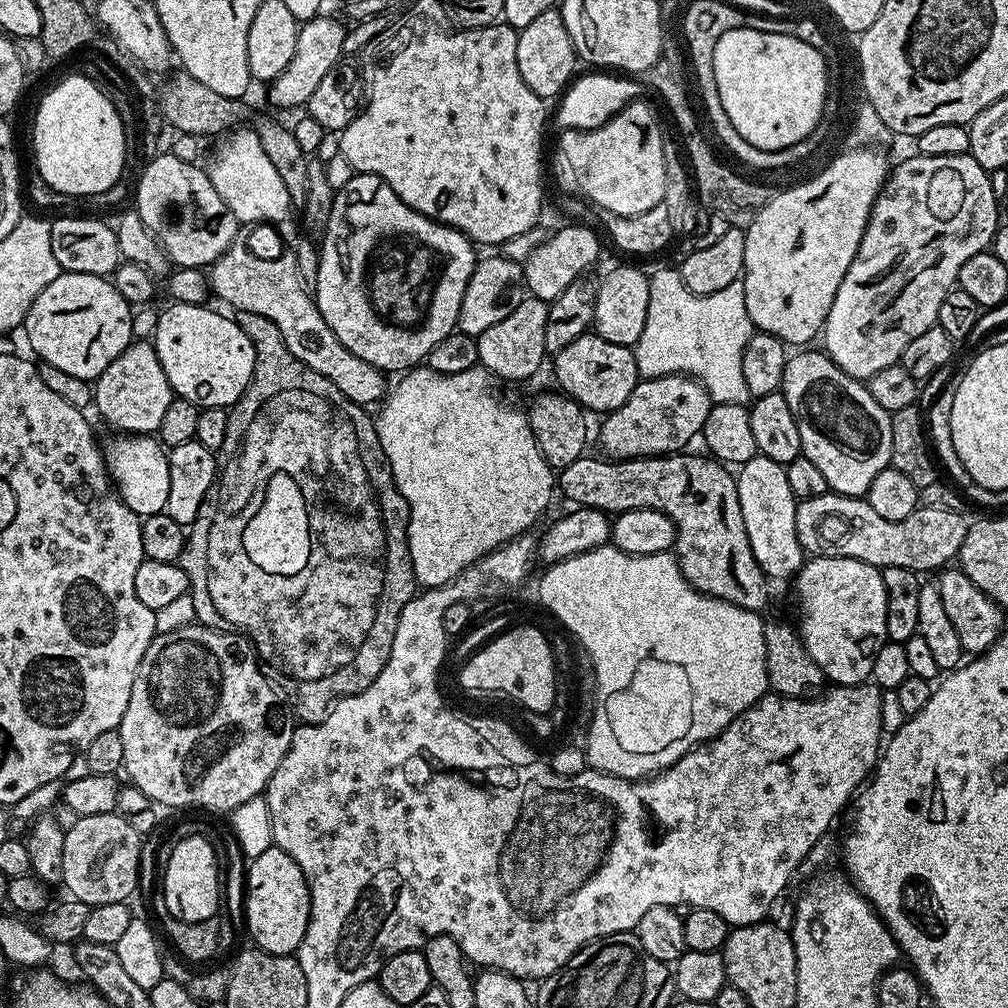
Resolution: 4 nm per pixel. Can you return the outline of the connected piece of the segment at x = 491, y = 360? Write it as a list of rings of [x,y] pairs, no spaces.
[[[526,298],[502,322],[490,326],[481,336],[476,337],[479,367],[491,372],[493,377],[504,380],[528,380],[546,359],[546,318],[548,304],[535,298]]]

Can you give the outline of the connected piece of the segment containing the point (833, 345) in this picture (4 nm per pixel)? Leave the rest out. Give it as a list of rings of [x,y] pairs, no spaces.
[[[912,154],[909,160],[904,160],[900,165],[893,167],[888,174],[888,181],[878,194],[878,198],[872,207],[872,213],[868,219],[866,230],[862,234],[862,242],[858,246],[858,254],[854,254],[854,262],[846,270],[846,278],[842,278],[842,286],[838,286],[838,294],[834,294],[834,302],[830,306],[830,314],[822,320],[822,345],[823,351],[841,368],[847,376],[853,376],[855,380],[867,382],[878,370],[886,370],[886,366],[894,366],[900,363],[900,355],[918,338],[918,334],[926,334],[926,330],[937,327],[938,306],[942,306],[942,298],[957,287],[956,279],[958,270],[962,270],[963,264],[974,254],[985,251],[996,237],[996,229],[1001,223],[1002,217],[996,209],[997,189],[992,186],[992,178],[988,171],[974,158],[967,154],[962,156],[921,156]]]

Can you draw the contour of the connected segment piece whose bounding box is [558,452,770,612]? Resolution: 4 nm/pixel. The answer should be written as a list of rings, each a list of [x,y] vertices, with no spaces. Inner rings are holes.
[[[691,452],[673,453],[671,456],[639,456],[636,460],[613,460],[611,458],[601,458],[599,455],[591,456],[585,454],[578,458],[578,462],[570,462],[570,466],[559,469],[558,472],[558,488],[564,491],[564,496],[568,500],[573,500],[573,505],[583,506],[586,508],[597,508],[599,512],[609,514],[619,514],[626,510],[638,510],[639,508],[649,508],[650,510],[662,510],[662,514],[666,514],[674,522],[676,527],[676,547],[674,555],[680,561],[680,573],[690,582],[692,588],[697,588],[699,592],[704,592],[707,596],[713,596],[719,600],[730,602],[734,606],[742,606],[751,612],[760,612],[768,604],[768,584],[769,577],[764,575],[762,569],[758,566],[755,558],[748,558],[751,552],[746,552],[746,546],[750,546],[750,542],[744,542],[746,532],[742,532],[742,506],[738,506],[738,490],[736,489],[736,477],[725,465],[718,460],[713,460],[707,455],[701,454],[696,456]],[[726,508],[734,508],[734,518],[726,516]]]

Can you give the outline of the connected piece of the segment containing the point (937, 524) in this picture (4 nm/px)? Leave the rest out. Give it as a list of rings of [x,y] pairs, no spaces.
[[[831,490],[818,498],[806,498],[796,505],[798,542],[805,553],[858,558],[881,570],[902,566],[917,574],[925,574],[931,568],[943,569],[959,557],[969,526],[969,521],[964,518],[958,512],[920,506],[906,518],[887,520],[868,505],[867,499],[841,496]]]

